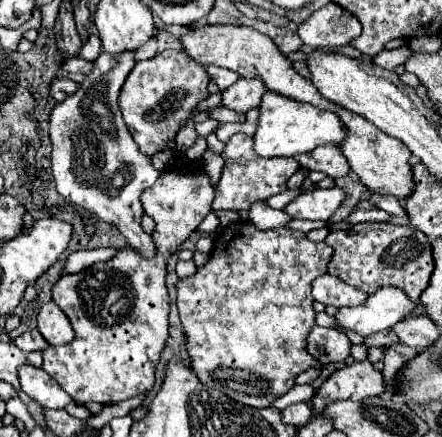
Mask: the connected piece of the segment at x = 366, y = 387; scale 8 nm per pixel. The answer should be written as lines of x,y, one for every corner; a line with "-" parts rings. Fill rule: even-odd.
369,360
355,362
333,372
315,394
315,408
321,412
329,402
335,400
365,400
371,396
381,396
385,392
385,382
379,370
373,368

